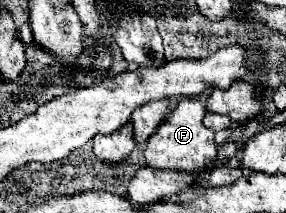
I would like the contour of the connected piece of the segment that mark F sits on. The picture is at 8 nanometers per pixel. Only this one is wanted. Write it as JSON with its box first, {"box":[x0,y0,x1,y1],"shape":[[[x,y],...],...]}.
{"box":[146,98,216,178],"shape":[[[184,98],[178,102],[178,106],[170,112],[168,118],[160,122],[156,132],[146,142],[146,164],[152,168],[170,168],[170,170],[184,170],[192,172],[196,178],[200,178],[210,162],[216,156],[216,144],[214,144],[214,132],[208,130],[202,124],[202,118],[206,114],[206,108],[200,100]]]}

